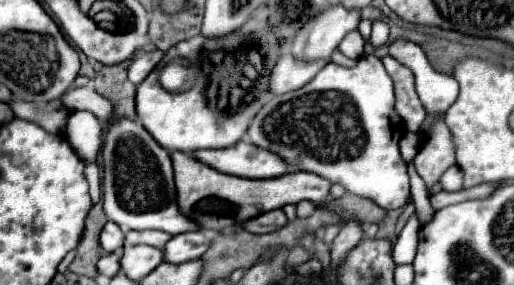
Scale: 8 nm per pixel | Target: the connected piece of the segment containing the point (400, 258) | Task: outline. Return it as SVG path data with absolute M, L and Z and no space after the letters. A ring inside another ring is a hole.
M413 212L393 246L395 264L411 264L413 262L413 258L417 254L417 244L419 244L419 228L421 228L421 224L417 218L417 212Z

